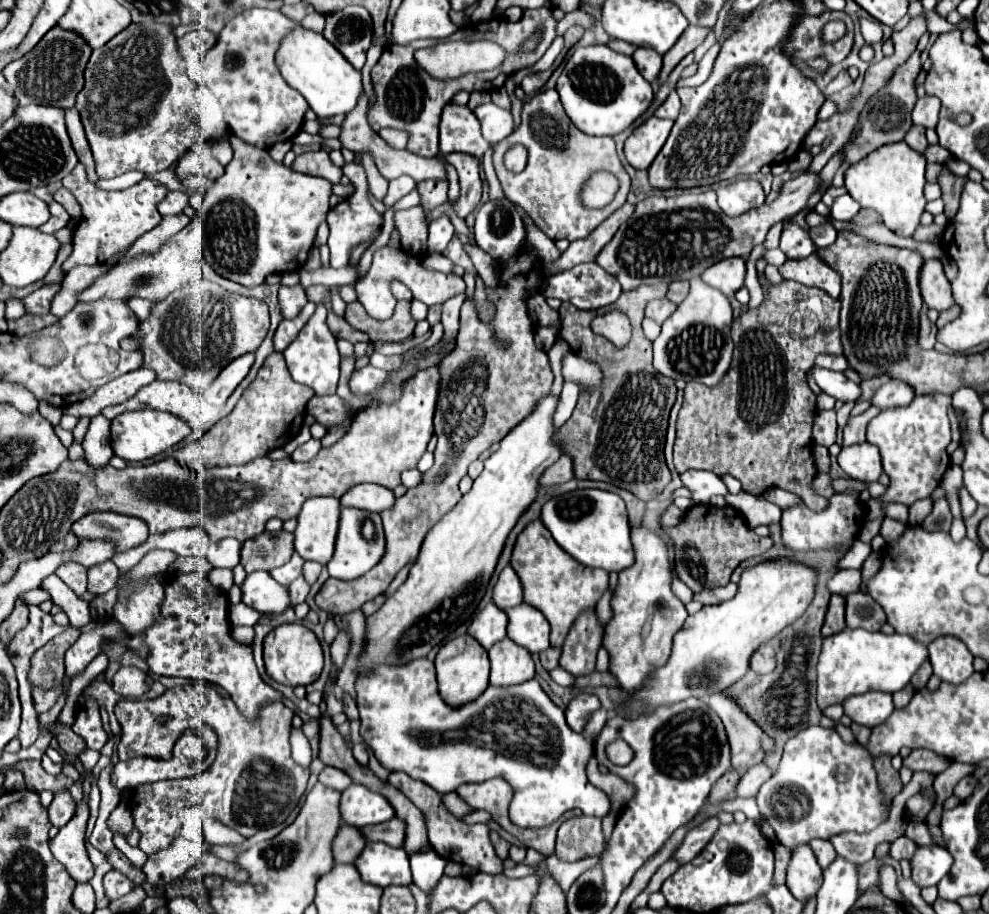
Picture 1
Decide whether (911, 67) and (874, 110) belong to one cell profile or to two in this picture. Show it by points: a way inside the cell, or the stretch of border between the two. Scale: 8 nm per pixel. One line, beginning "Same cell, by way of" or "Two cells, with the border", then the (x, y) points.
Same cell, by way of (896, 81), (876, 108)

